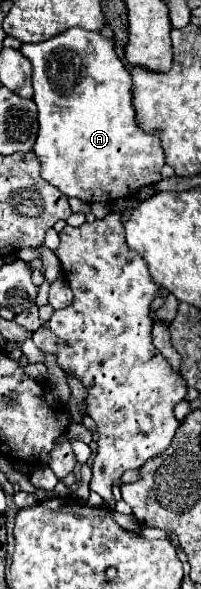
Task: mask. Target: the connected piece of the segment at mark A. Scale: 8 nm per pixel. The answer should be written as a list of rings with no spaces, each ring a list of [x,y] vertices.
[[[73,27],[41,43],[23,43],[19,51],[33,65],[33,101],[39,109],[39,135],[33,153],[41,163],[41,177],[47,183],[69,199],[77,197],[85,203],[113,203],[161,179],[161,167],[165,165],[163,147],[157,135],[139,131],[135,123],[131,107],[131,73],[119,61],[113,41],[105,39],[101,33]]]

